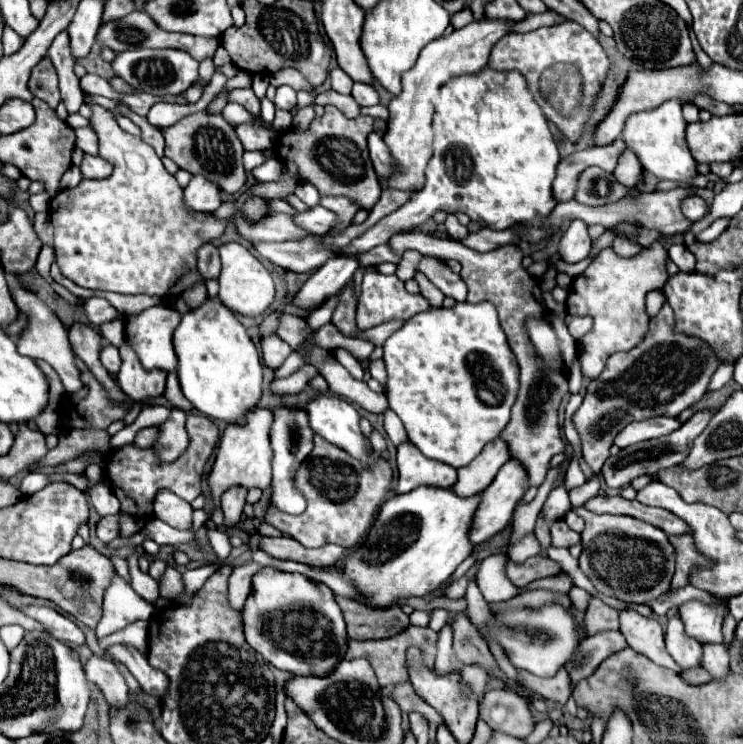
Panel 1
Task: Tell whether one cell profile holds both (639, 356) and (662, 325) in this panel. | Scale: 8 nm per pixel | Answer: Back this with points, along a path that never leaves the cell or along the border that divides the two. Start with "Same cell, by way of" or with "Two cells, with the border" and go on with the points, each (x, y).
Same cell, by way of (651, 342)

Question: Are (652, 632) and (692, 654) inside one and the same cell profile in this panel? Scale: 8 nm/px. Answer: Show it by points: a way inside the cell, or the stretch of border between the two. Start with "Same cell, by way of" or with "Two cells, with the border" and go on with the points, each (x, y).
Two cells, with the border (665, 625), (664, 630), (666, 649), (668, 650), (668, 653), (672, 656), (672, 659), (674, 659), (674, 661), (683, 670)

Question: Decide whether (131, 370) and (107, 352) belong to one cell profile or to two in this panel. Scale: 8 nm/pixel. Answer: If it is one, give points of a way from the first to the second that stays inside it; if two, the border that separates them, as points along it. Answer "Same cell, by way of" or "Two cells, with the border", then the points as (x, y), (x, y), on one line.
Two cells, with the border (115, 376), (119, 373), (121, 367), (121, 357), (119, 356), (119, 348)

